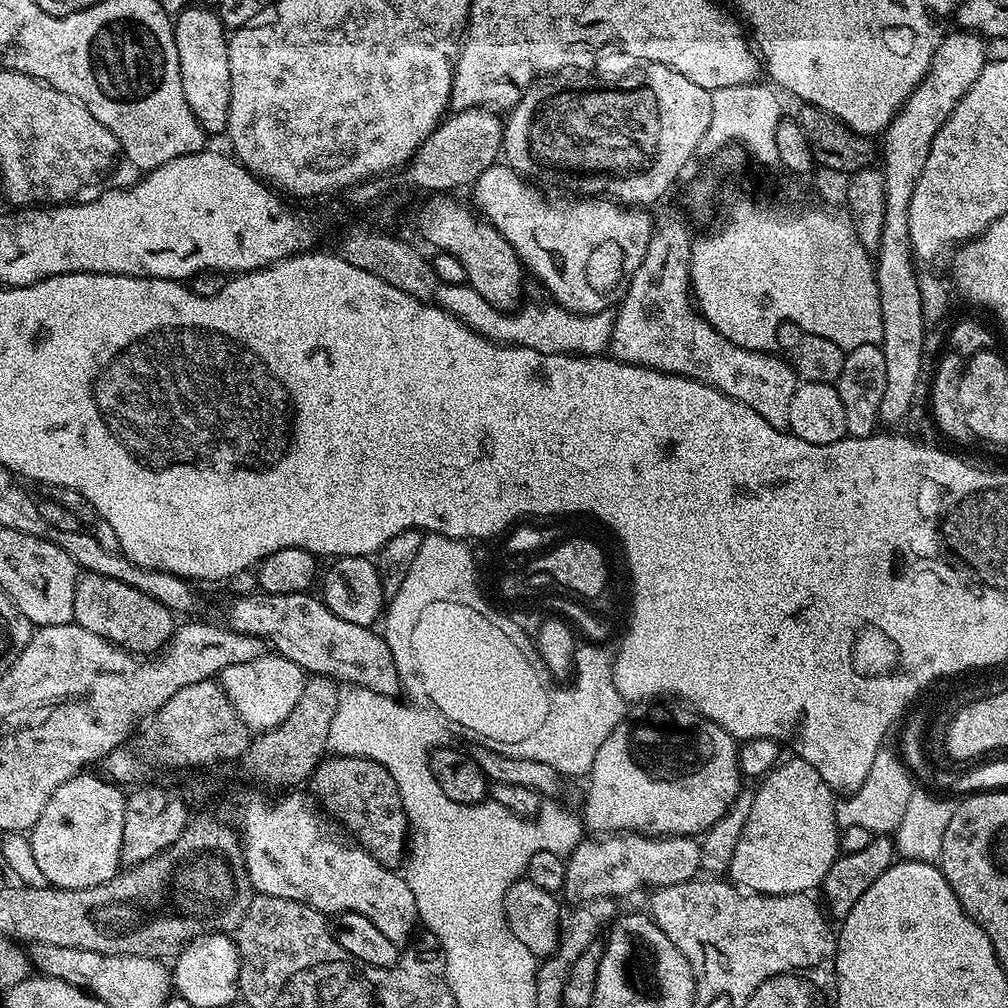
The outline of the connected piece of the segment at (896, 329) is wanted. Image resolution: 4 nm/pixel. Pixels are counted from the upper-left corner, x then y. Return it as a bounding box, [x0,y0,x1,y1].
[875,30,986,425]

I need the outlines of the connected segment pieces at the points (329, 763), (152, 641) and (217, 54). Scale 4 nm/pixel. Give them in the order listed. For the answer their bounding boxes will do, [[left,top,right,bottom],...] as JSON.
[[310,755,410,869],[73,572,174,654],[174,8,230,133]]

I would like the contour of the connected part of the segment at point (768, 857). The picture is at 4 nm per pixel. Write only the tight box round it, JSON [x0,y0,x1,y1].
[727,758,840,896]

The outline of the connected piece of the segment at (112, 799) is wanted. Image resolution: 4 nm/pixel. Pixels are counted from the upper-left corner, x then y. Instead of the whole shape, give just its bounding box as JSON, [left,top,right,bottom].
[30,774,126,888]

